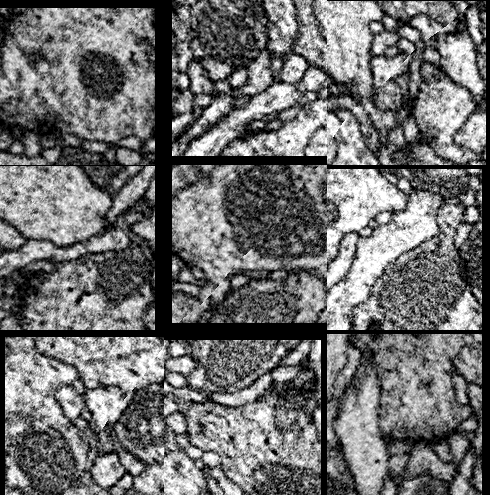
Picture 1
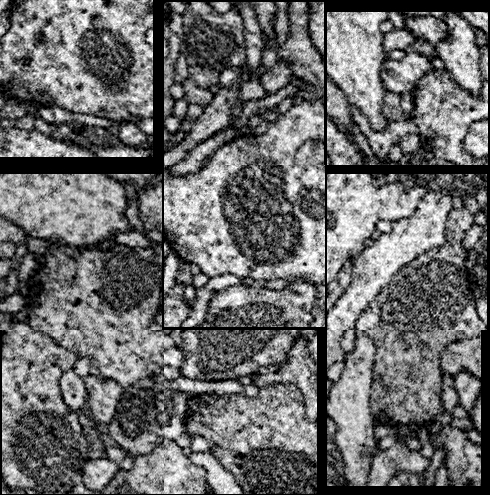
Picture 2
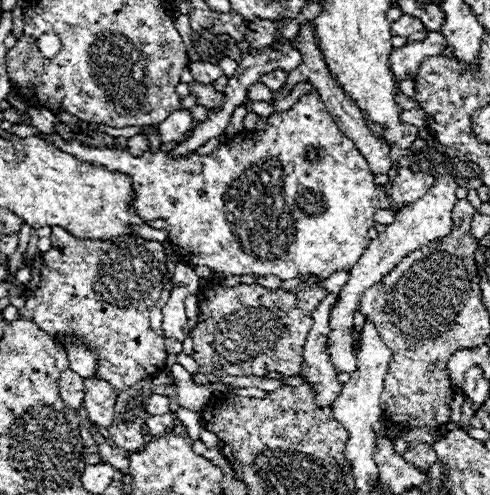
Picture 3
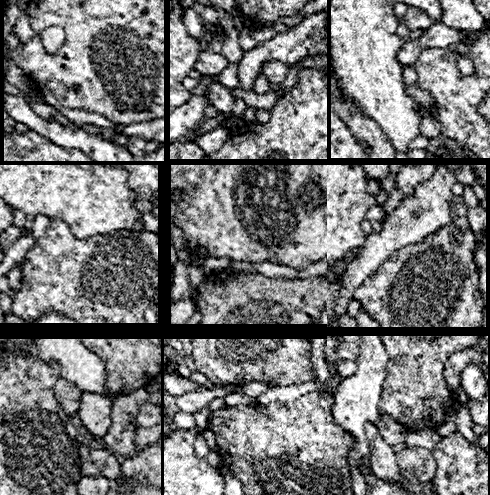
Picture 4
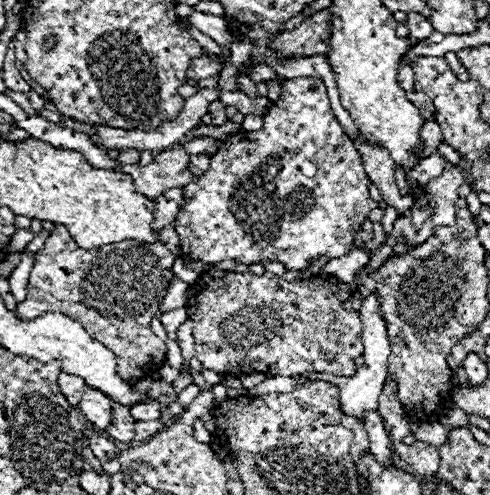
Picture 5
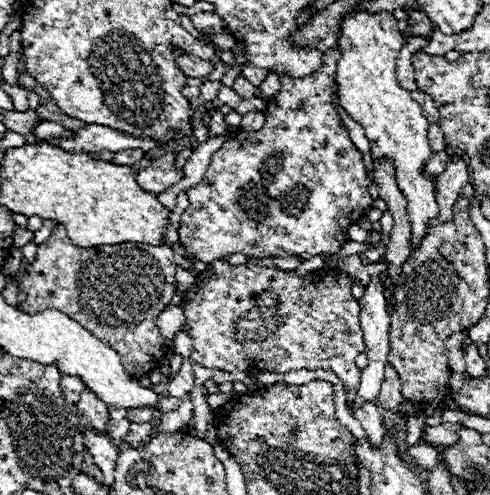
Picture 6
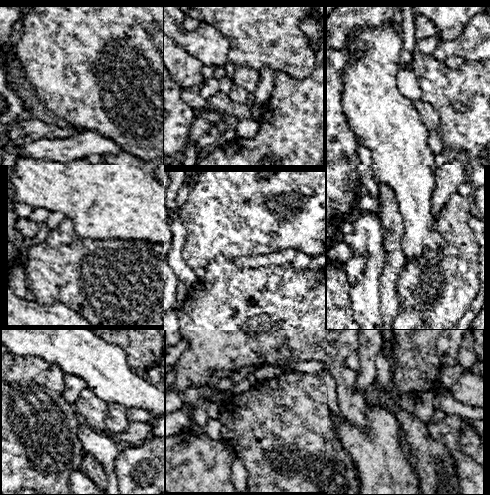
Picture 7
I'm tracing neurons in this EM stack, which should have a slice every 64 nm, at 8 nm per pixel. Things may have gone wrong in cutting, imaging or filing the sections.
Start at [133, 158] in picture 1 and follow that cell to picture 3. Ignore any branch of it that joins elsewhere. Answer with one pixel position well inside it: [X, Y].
[137, 145]

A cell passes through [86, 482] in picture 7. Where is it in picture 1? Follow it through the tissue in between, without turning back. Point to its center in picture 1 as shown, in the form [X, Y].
[107, 470]

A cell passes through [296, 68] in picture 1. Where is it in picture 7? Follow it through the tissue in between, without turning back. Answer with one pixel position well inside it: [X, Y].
[246, 76]

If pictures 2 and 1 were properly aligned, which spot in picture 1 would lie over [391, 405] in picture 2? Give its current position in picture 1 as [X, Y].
[405, 415]

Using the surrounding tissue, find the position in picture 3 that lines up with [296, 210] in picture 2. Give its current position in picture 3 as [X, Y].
[298, 213]

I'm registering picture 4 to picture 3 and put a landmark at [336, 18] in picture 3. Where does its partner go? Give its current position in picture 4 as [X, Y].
[339, 11]

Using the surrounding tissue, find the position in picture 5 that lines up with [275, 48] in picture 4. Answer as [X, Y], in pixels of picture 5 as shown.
[269, 55]

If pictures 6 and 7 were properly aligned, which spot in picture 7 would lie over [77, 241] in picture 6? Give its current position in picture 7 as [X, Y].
[85, 235]

